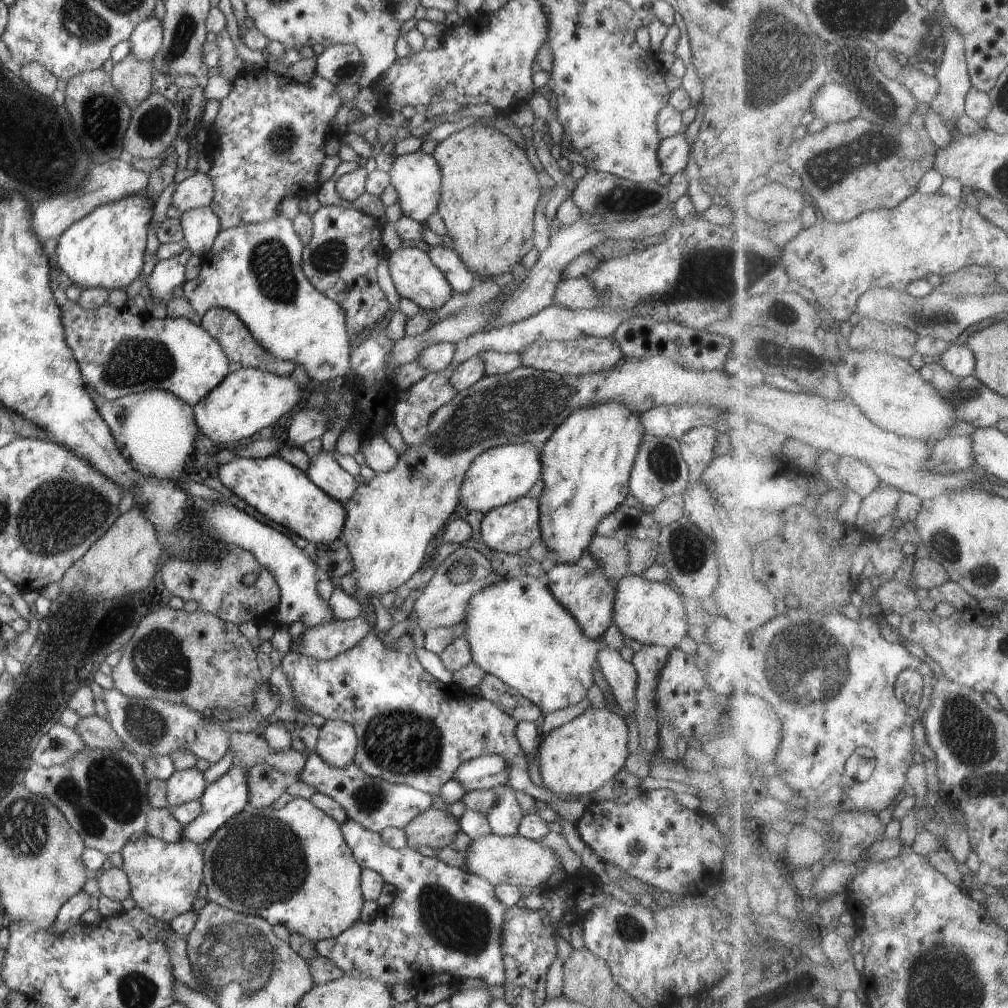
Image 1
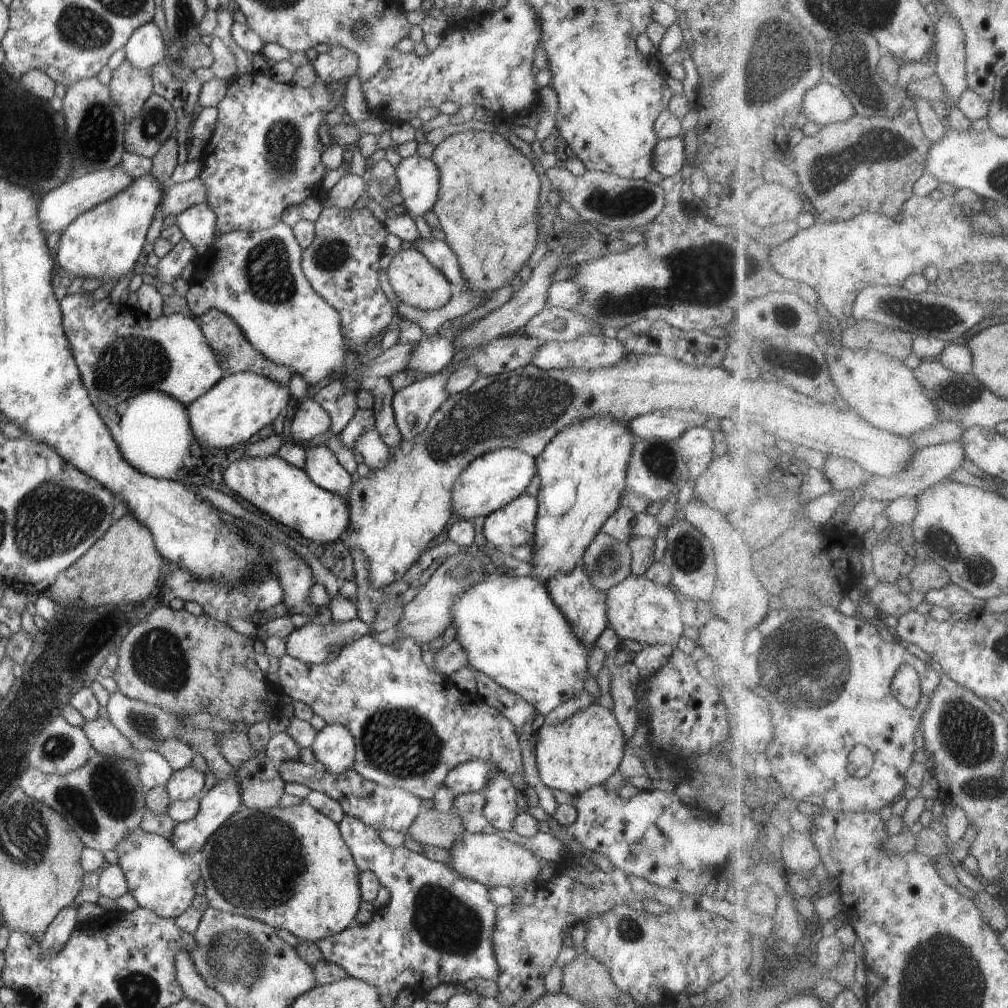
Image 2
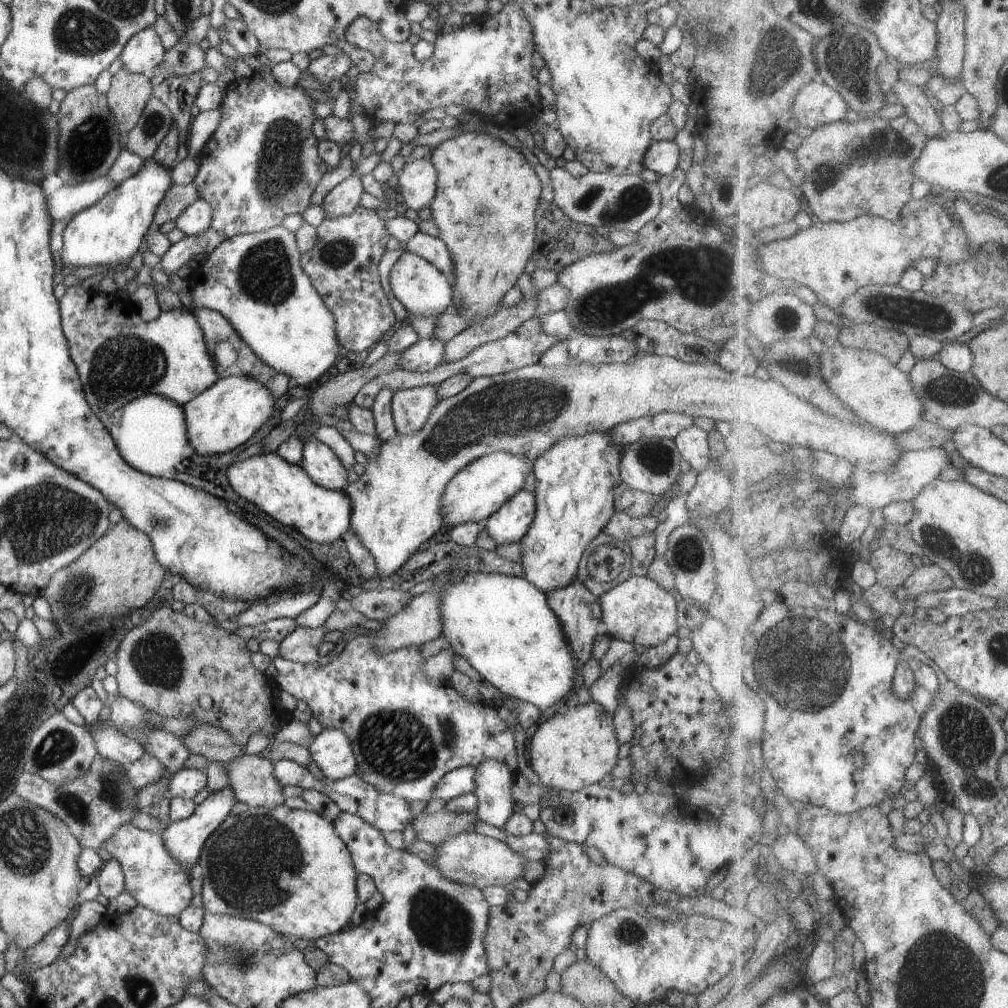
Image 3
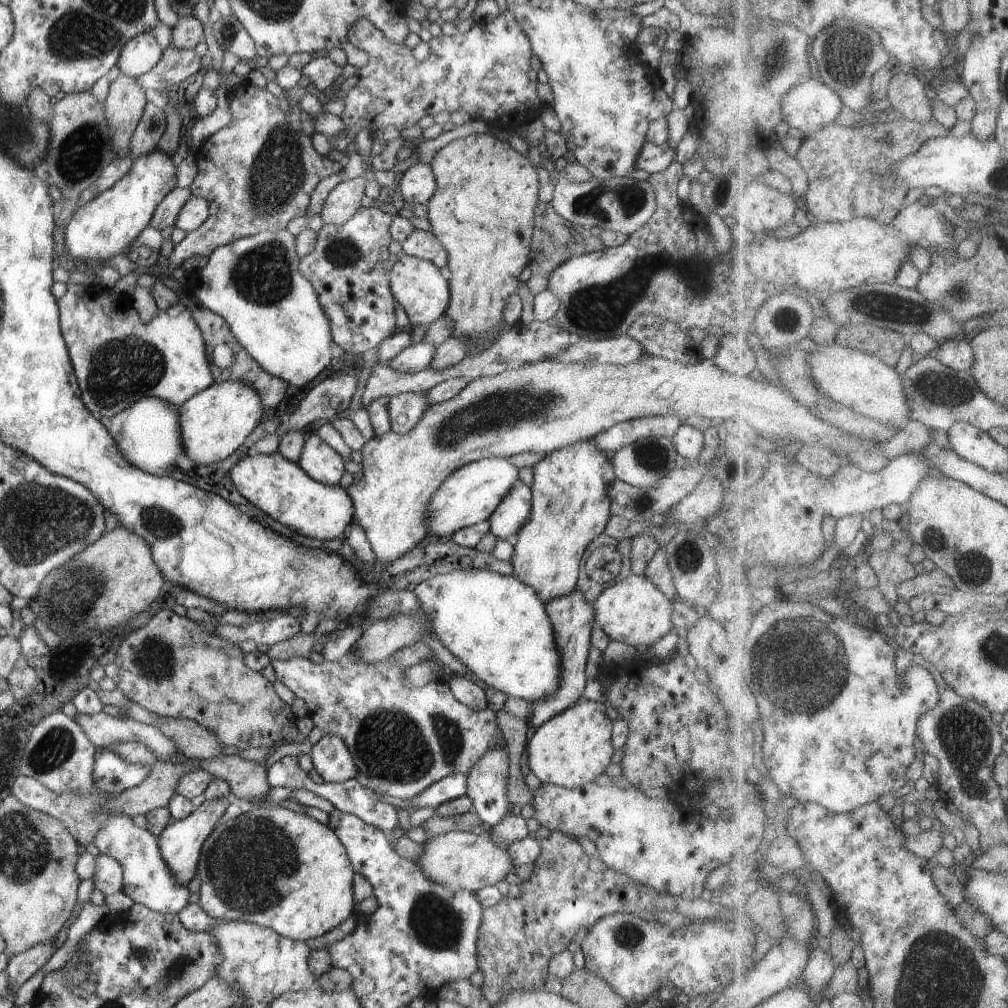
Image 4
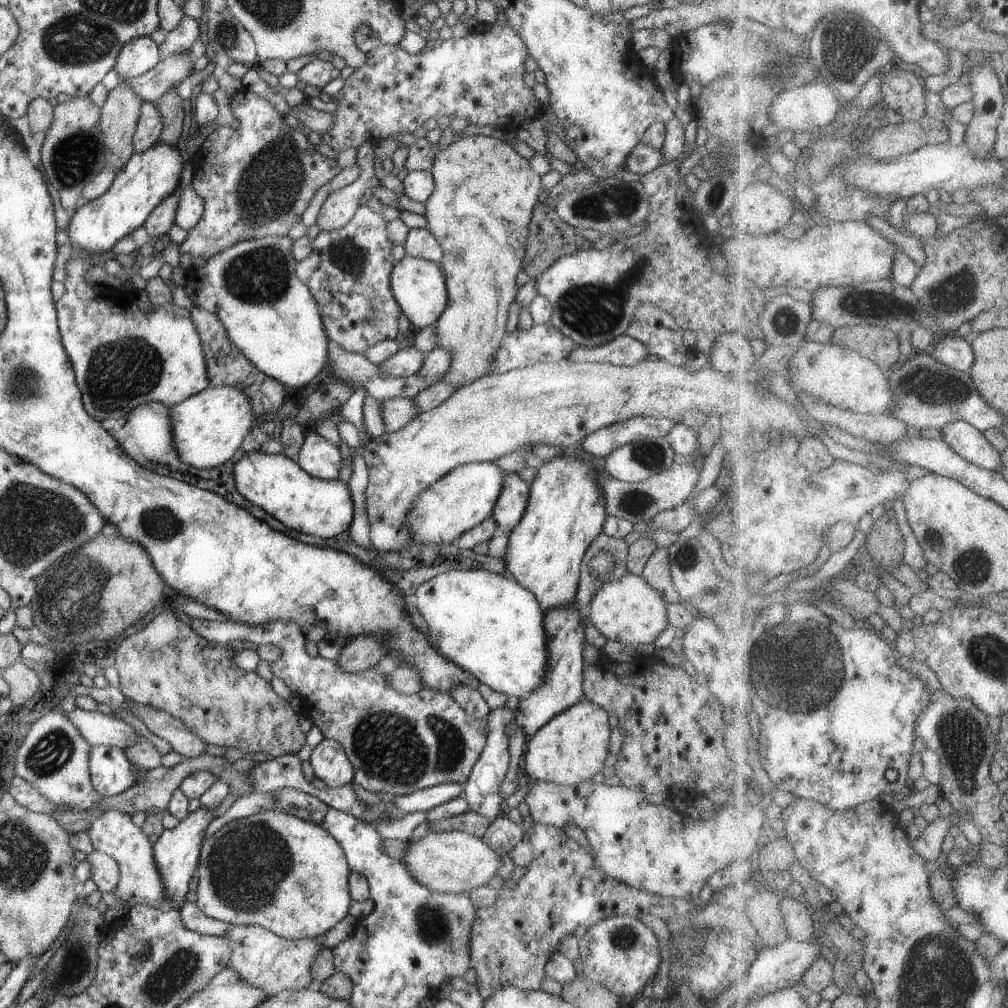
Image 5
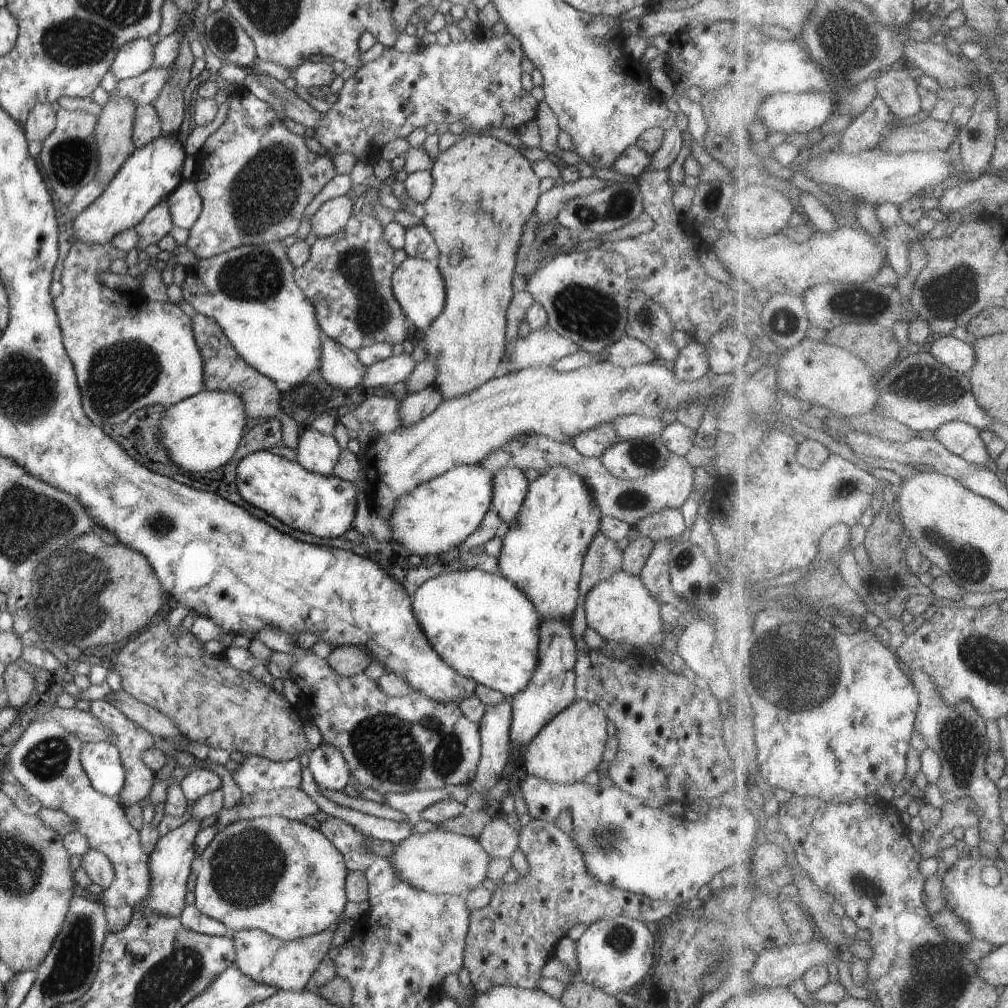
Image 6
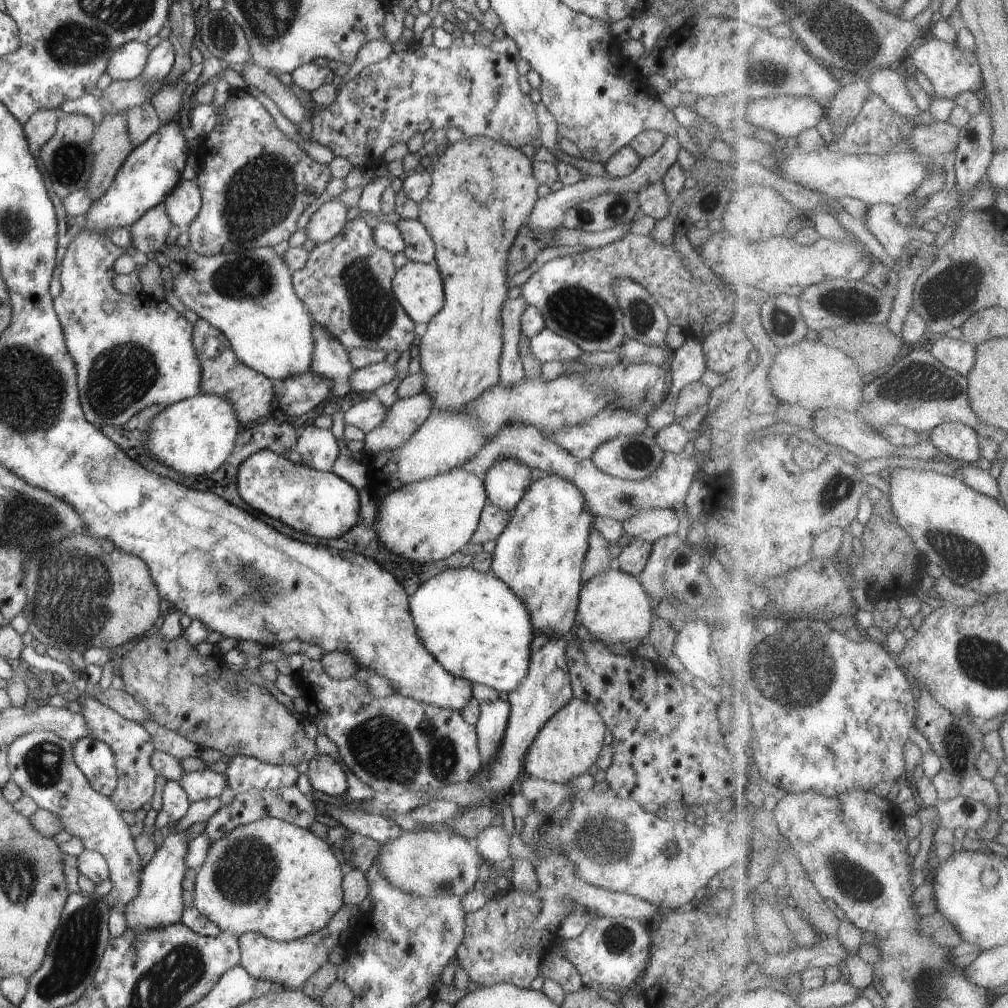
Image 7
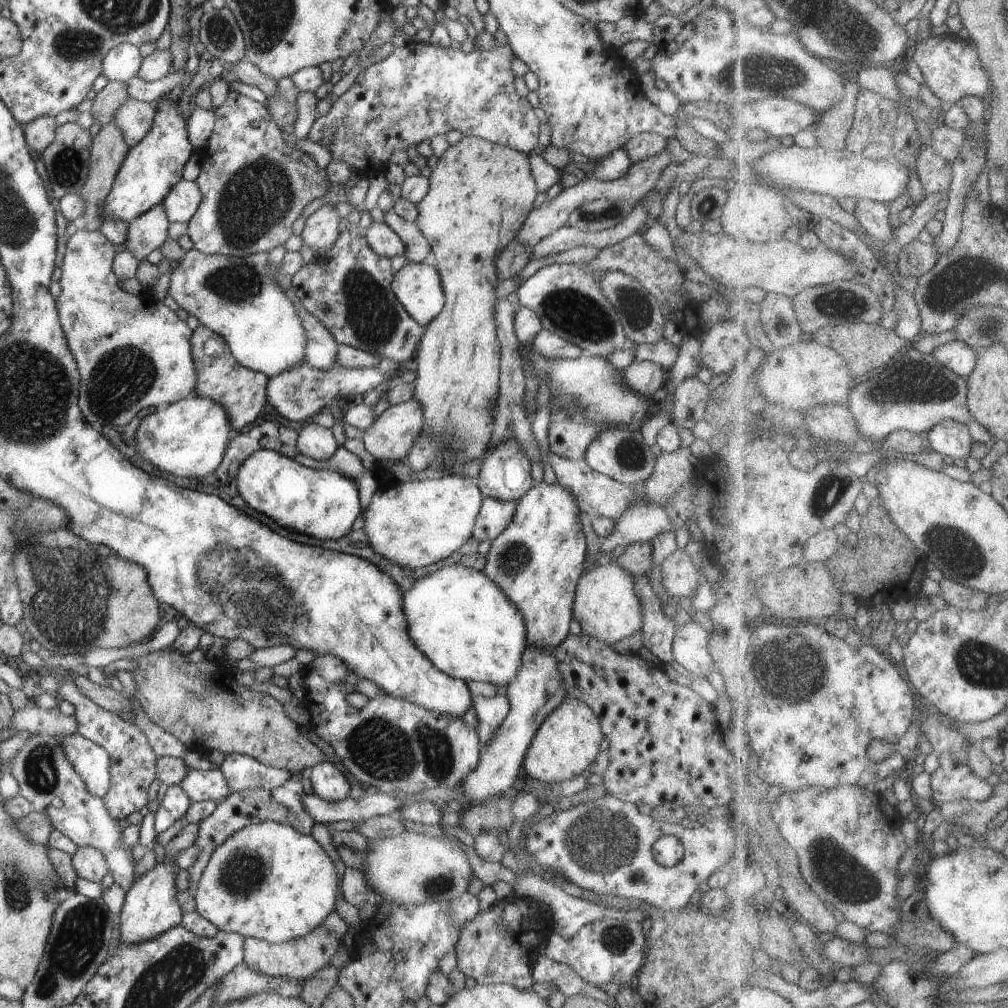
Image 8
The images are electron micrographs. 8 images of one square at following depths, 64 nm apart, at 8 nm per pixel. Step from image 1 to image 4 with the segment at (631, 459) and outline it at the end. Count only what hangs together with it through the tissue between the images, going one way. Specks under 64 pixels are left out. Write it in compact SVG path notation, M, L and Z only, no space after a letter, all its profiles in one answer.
M587 439L554 450L533 467L532 513L528 523L521 528L521 532L516 538L511 539L515 549L511 562L515 578L536 590L545 604L576 589L584 552L592 540L604 533L611 516L608 490L617 480L613 470L612 454L603 452L591 440Z

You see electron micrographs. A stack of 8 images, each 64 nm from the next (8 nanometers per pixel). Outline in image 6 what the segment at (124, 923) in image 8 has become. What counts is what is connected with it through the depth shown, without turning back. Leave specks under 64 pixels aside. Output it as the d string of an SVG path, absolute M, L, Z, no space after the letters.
M190 818L182 826L168 831L165 836L160 837L156 843L156 848L149 856L148 868L150 868L150 890L148 896L140 902L138 906L144 910L150 910L152 914L162 914L162 916L172 916L178 918L182 910L186 908L184 901L188 894L188 878L192 874L192 862L196 858L196 848L194 840L200 831L200 818Z

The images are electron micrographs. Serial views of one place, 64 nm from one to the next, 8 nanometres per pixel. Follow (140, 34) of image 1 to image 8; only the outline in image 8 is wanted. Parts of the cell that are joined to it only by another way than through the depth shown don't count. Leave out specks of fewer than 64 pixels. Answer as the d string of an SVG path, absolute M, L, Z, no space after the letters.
M120 44L109 50L102 60L102 74L109 81L123 82L138 74L142 64L142 52L139 46Z

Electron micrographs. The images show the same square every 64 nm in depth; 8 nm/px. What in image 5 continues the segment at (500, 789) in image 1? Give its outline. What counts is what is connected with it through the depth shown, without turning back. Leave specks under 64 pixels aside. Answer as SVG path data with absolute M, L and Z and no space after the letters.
M505 705L502 708L494 709L488 714L488 724L486 724L486 746L480 753L480 758L472 767L470 776L464 784L464 793L462 796L468 802L469 810L488 818L490 822L494 822L498 816L505 814L505 800L502 800L500 794L500 786L506 778L509 768L510 752L508 750L508 734L506 734L506 726L512 722L514 713Z

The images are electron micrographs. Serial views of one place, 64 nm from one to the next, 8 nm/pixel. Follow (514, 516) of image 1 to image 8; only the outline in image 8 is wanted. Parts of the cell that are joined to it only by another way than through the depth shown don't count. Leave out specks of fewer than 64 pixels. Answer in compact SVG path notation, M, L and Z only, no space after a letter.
M508 438L508 442L500 442L500 446L484 454L476 483L485 496L504 502L519 501L535 483L530 467L531 462L518 442Z

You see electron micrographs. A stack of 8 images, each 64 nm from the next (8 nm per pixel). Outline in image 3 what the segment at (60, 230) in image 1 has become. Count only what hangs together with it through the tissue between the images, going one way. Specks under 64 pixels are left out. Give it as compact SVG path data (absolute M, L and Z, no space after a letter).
M105 175L76 185L60 186L47 197L48 217L53 224L62 222L67 224L76 214L92 207L120 183Z

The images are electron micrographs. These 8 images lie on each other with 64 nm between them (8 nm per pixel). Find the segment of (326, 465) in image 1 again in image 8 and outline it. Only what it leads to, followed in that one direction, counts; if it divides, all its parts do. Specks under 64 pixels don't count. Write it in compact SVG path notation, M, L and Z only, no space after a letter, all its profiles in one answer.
M316 420L304 423L298 432L297 450L308 458L324 463L334 456L337 449L332 429L320 426Z

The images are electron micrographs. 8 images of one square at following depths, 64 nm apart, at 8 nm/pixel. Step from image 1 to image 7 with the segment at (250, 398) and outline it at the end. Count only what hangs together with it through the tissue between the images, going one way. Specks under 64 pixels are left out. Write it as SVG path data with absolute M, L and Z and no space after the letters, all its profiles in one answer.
M202 392L165 407L150 420L148 426L150 430L146 446L152 456L188 476L204 476L212 474L212 470L218 470L232 454L232 446L236 444L238 430L242 427L232 402Z

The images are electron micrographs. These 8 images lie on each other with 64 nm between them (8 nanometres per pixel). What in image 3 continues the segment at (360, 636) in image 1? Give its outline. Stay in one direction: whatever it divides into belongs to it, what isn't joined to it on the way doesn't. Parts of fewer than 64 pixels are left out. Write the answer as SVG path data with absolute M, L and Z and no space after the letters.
M297 627L280 644L279 657L301 664L317 663L318 648L324 640L324 627L314 629Z

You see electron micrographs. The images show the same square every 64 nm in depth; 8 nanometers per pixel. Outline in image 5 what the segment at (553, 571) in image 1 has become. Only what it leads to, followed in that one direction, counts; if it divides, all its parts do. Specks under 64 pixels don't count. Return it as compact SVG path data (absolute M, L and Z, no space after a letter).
M576 603L570 606L552 608L544 615L544 630L548 644L548 670L542 686L536 686L532 694L526 694L519 699L518 709L514 712L516 726L528 736L532 736L541 726L550 722L554 716L564 712L578 701L584 700L582 692L582 672L584 672L584 632L587 626L582 624L582 616Z

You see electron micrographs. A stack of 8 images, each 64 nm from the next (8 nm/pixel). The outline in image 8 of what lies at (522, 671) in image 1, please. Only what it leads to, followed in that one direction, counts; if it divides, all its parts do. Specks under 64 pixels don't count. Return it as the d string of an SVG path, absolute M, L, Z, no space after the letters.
M462 565L438 567L420 578L410 590L402 592L402 612L408 620L408 636L416 648L444 674L465 681L490 682L497 687L508 686L518 676L526 649L524 618L484 572Z

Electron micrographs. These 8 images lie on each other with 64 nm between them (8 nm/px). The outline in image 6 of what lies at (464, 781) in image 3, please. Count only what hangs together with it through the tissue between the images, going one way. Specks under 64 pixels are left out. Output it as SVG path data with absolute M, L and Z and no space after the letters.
M424 789L410 791L406 793L390 793L384 795L384 802L398 812L404 812L409 818L415 818L424 808L432 806L444 799L448 799L448 790L441 789Z

